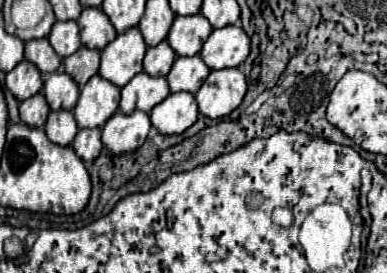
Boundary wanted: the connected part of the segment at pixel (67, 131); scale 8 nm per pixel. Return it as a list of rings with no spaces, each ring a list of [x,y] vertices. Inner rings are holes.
[[[59,110],[59,112],[49,114],[47,124],[45,124],[45,134],[53,144],[71,146],[77,132],[79,132],[79,128],[77,128],[77,122],[71,112]]]

